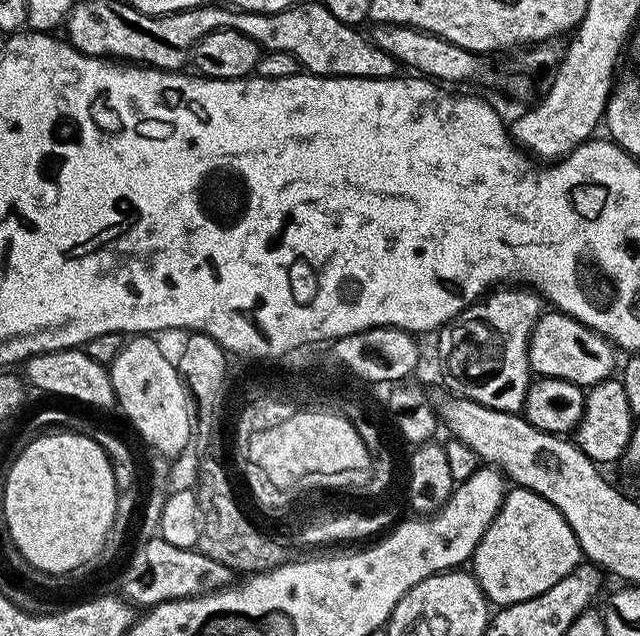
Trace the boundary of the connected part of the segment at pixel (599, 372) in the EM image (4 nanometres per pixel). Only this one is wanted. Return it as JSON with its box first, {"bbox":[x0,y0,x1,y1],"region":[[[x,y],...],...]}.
{"bbox":[528,311,618,387],"region":[[[556,311],[542,312],[534,323],[534,329],[529,335],[528,354],[529,368],[534,374],[559,377],[582,387],[592,387],[601,381],[610,380],[618,368],[618,354],[607,338],[600,337],[594,329],[589,329],[566,313]]]}

